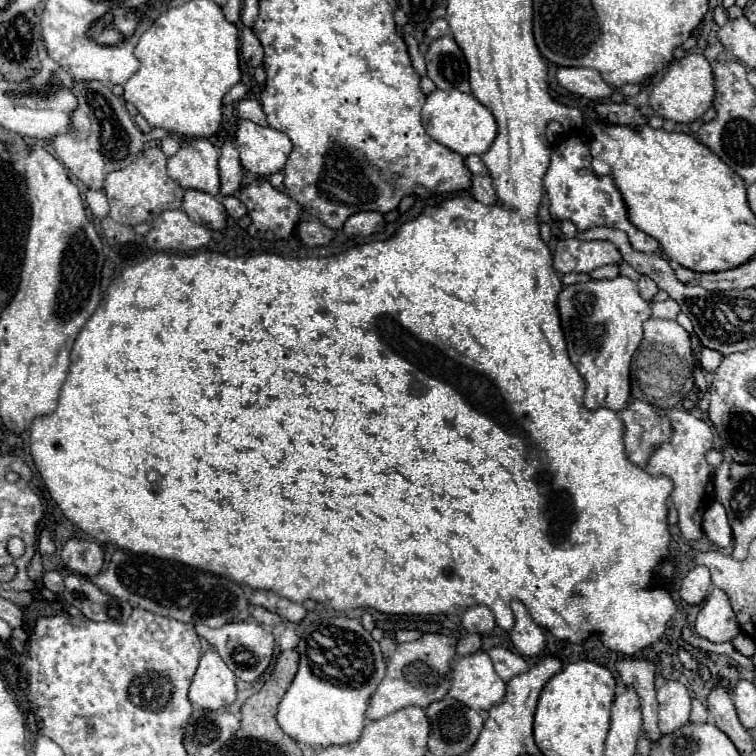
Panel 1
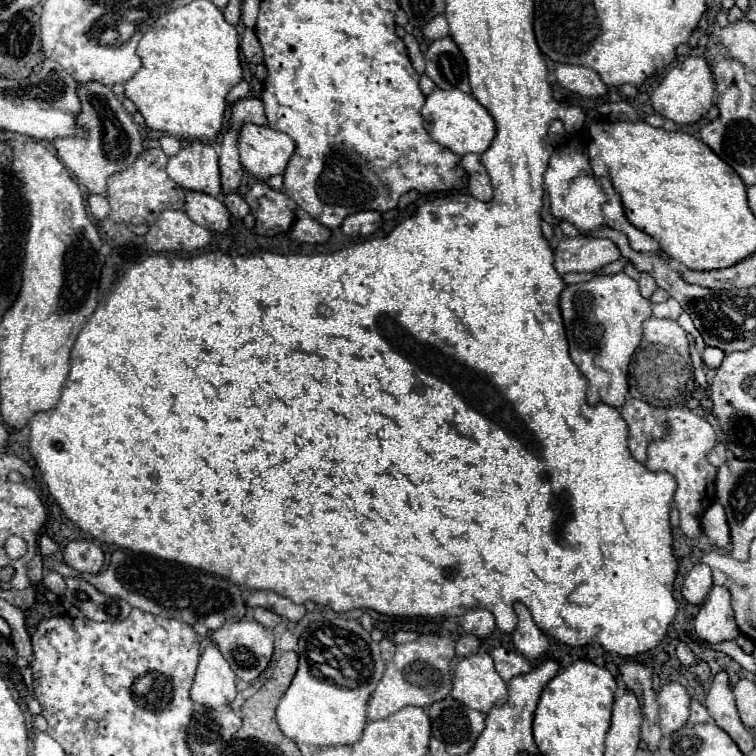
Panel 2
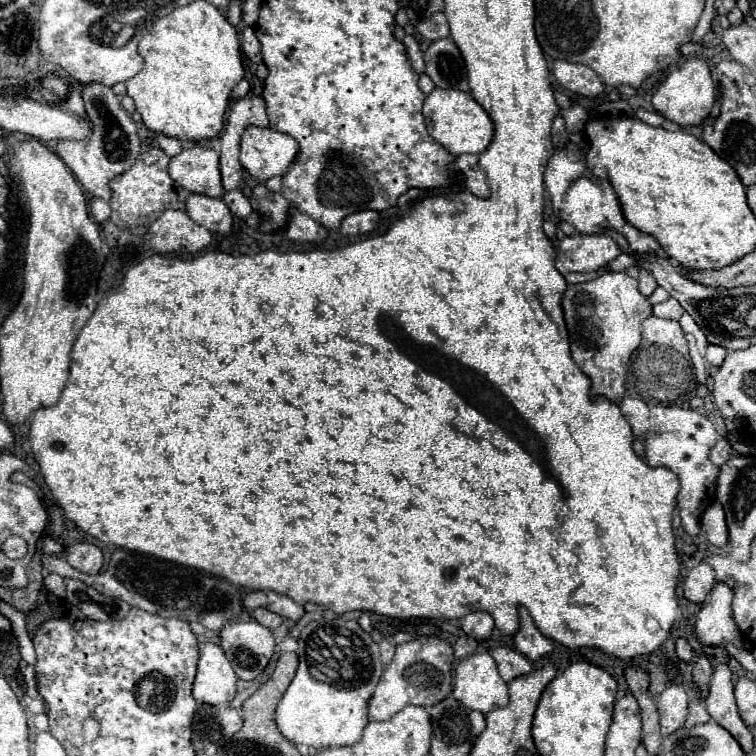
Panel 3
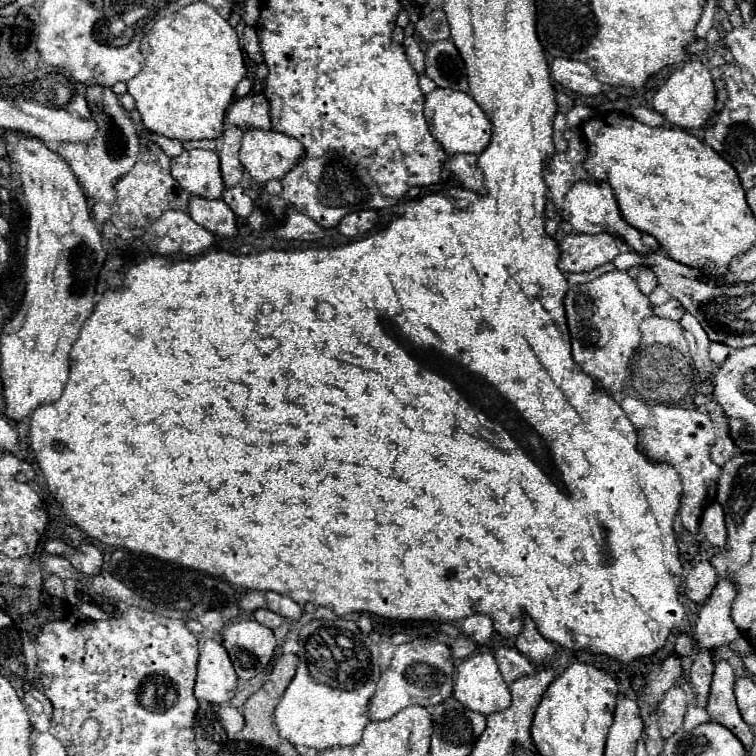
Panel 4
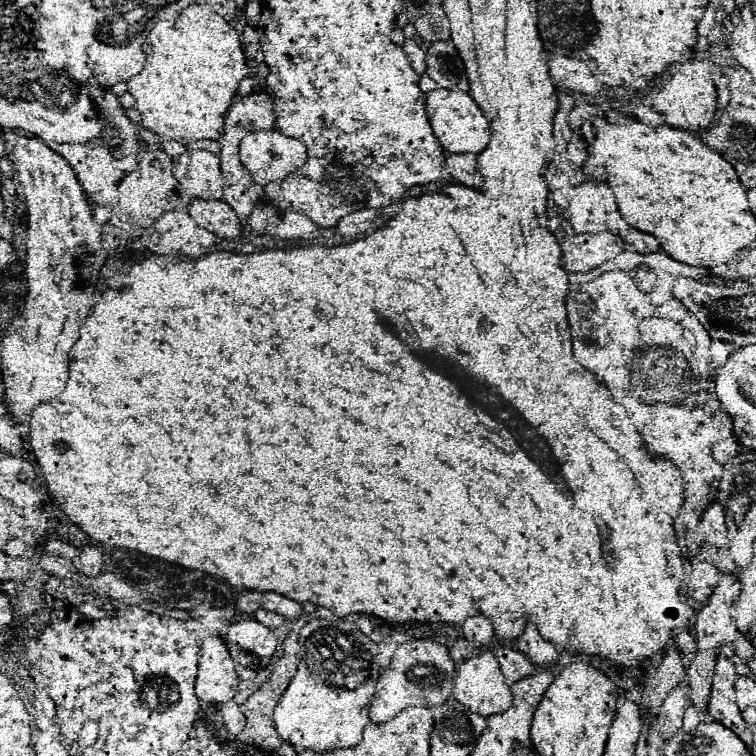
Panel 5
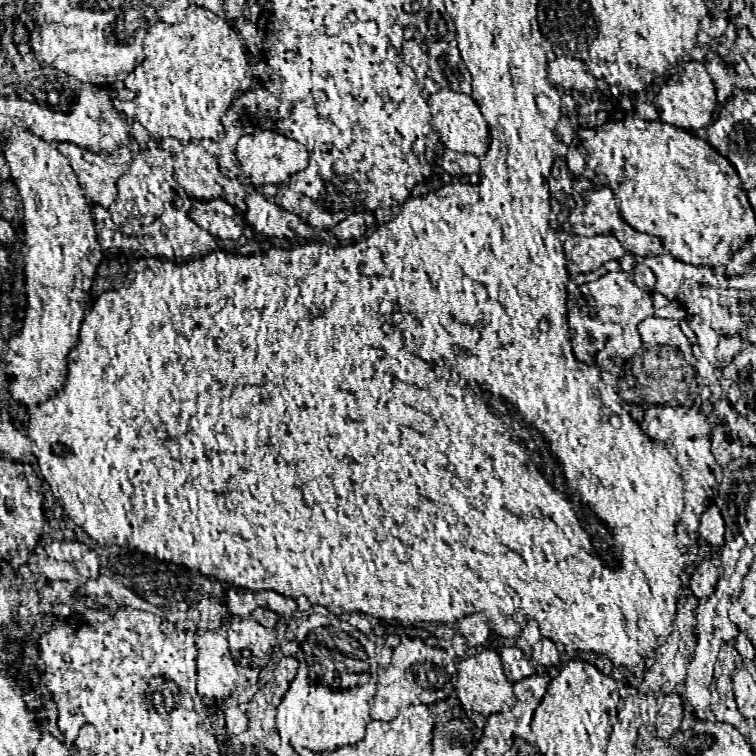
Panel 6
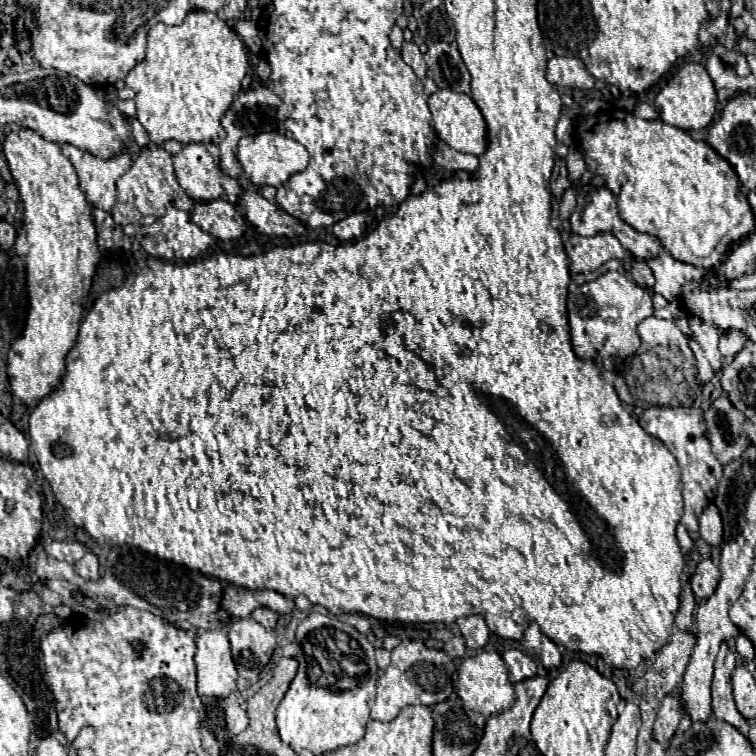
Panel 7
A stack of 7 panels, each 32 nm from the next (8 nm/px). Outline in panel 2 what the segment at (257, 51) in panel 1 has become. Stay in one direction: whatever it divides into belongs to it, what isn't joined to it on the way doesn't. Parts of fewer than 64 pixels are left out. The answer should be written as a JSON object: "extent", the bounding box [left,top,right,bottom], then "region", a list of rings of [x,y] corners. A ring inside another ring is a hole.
{"extent":[240,28,262,64],"region":[[[246,28],[246,30],[242,32],[240,48],[242,48],[242,54],[246,56],[248,62],[252,62],[252,64],[262,64],[262,48],[260,48],[260,40],[256,38],[254,30]]]}

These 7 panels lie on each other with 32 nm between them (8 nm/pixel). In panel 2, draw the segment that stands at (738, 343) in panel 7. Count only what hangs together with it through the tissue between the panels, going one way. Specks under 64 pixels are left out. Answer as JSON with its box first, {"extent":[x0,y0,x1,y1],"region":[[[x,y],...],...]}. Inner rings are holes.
{"extent":[702,346,726,368],"region":[[[708,346],[708,348],[702,352],[702,360],[704,360],[710,368],[718,368],[718,366],[720,366],[720,362],[722,362],[722,358],[724,358],[724,354],[726,354],[724,350]]]}

